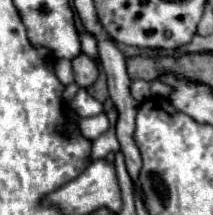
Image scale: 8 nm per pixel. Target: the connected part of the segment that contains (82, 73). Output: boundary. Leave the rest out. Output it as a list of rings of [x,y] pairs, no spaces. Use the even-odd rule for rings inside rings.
[[[81,52],[72,60],[75,82],[84,88],[91,86],[98,78],[98,67],[96,63],[87,58],[88,56]]]

